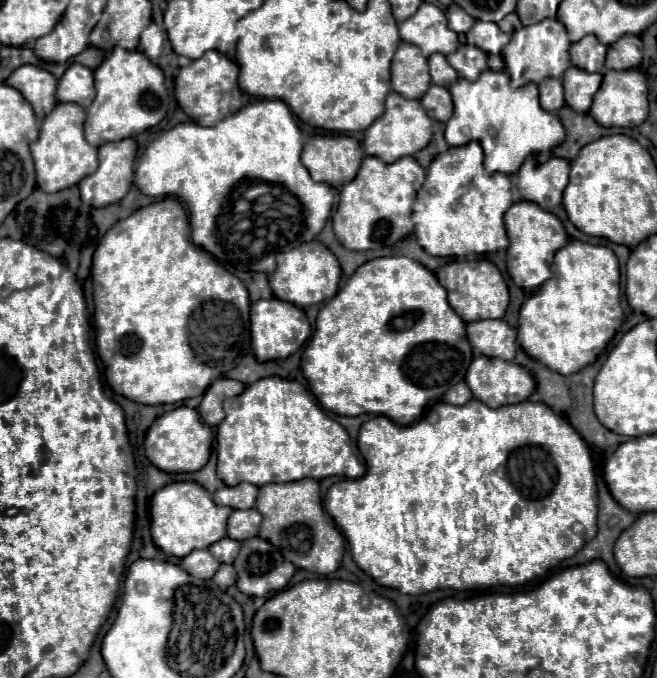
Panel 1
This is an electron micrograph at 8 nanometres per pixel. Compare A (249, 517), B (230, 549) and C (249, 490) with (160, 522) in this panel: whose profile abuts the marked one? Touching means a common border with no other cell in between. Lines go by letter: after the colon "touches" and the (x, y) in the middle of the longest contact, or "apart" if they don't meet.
A: touches (226, 522)
B: touches (216, 540)
C: touches (220, 504)

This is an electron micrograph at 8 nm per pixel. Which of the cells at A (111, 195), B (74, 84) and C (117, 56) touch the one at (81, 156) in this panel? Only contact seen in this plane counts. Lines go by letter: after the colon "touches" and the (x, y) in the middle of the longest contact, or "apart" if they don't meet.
A: touches (93, 171)
B: touches (73, 102)
C: touches (84, 132)

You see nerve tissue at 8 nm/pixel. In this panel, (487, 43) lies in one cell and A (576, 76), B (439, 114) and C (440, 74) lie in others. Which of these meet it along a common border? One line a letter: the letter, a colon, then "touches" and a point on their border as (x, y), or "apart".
A: apart
B: apart
C: apart

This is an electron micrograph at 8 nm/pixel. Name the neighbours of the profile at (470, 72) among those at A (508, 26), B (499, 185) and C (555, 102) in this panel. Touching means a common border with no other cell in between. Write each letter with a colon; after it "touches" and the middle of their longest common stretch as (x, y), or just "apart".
A: apart
B: apart
C: apart

